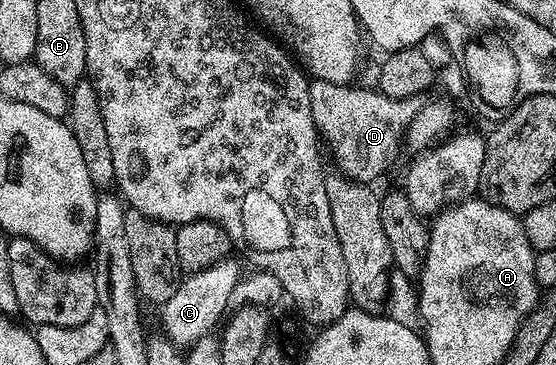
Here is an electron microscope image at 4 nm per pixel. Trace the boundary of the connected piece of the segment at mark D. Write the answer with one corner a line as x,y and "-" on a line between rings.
312,79
309,83
309,106
313,110
313,122
320,137
331,140
331,146
339,162
338,167
350,175
353,180
360,180
370,185
399,156
399,147
404,147
405,133
413,122
415,115
425,105
423,96
409,98
389,98
384,92
371,88
355,88
351,84
338,84

